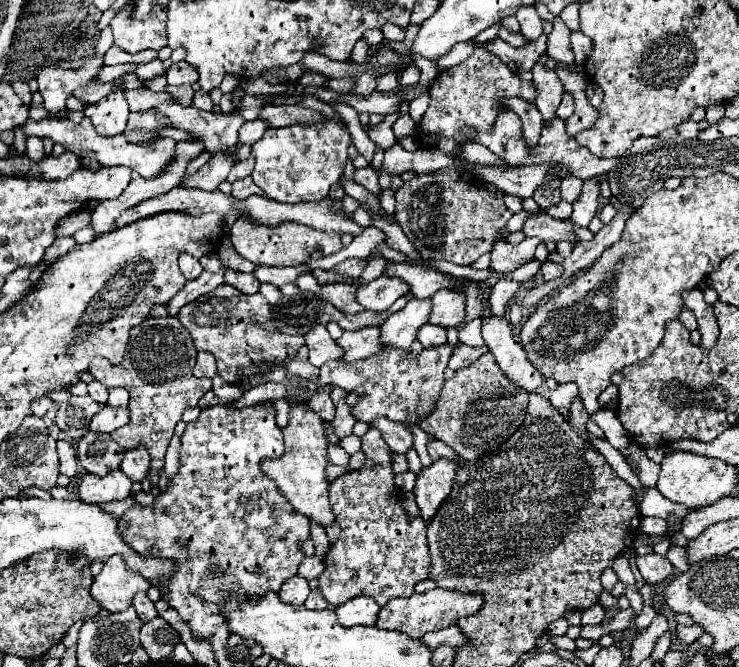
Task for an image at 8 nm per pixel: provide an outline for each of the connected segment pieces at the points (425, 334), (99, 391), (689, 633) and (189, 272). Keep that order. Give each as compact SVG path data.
M425 324L421 326L419 334L417 334L417 340L425 346L425 348L431 348L431 346L443 346L447 342L447 330L443 326L433 326L433 324Z
M91 382L89 386L89 396L99 402L99 404L107 404L107 388L101 382Z
M697 624L693 626L677 626L675 628L675 638L681 642L681 644L693 644L699 636L703 634L703 628L699 628Z
M181 254L181 256L179 256L179 268L181 268L181 272L183 272L183 276L185 276L187 280L193 280L193 278L197 278L197 276L203 272L199 260L191 258L189 254Z

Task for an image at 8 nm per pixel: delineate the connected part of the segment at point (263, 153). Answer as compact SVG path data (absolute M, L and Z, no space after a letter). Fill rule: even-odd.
M321 122L315 126L293 124L287 128L269 128L259 142L253 144L255 172L253 182L273 200L279 202L311 202L321 200L329 194L331 184L339 182L351 136L345 124Z

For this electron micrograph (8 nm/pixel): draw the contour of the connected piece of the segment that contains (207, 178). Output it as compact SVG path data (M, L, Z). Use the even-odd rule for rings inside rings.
M213 154L213 158L199 168L193 176L181 178L179 186L183 188L201 188L201 190L217 190L217 186L227 178L233 162L227 154Z

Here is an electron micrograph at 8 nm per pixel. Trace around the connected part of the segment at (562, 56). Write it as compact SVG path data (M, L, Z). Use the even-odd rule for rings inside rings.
M557 16L557 18L553 20L553 32L549 34L549 40L547 40L547 54L553 56L555 60L573 64L573 62L575 62L575 56L573 50L571 50L569 34L571 34L569 28L567 28L565 22Z

